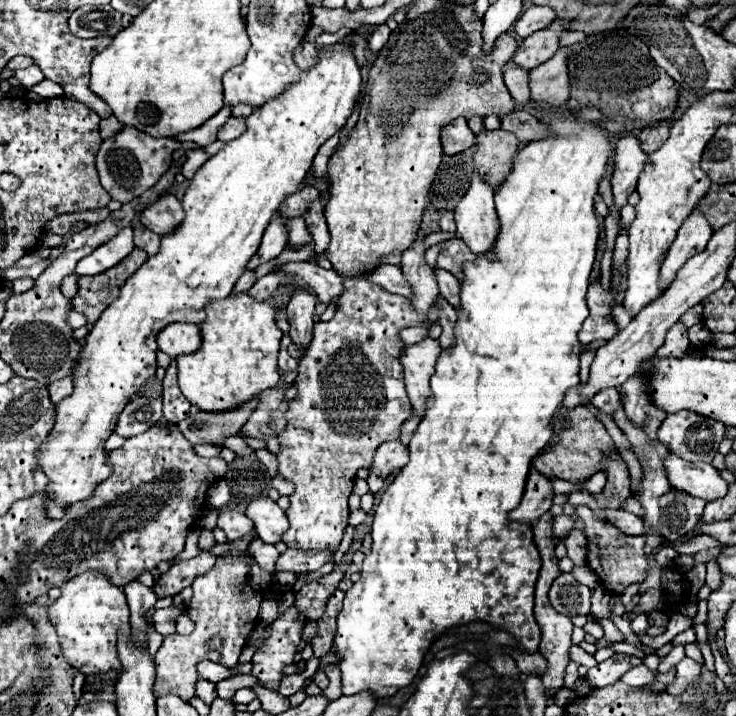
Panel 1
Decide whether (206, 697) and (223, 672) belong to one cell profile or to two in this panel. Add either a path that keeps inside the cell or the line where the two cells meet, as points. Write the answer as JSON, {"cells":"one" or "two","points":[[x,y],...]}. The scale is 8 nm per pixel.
{"cells":"two","points":[[199,677],[205,678],[206,680],[209,680],[210,682],[213,682],[216,685]]}

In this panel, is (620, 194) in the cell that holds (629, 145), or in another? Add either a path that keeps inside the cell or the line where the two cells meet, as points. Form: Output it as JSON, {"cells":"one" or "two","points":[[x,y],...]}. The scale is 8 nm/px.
{"cells":"one","points":[[633,174]]}

